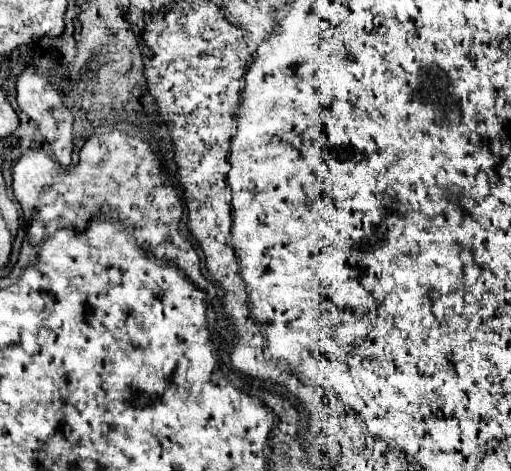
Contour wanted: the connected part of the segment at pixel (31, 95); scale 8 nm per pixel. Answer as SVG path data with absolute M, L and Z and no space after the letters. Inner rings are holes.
M26 67L18 77L16 77L16 101L22 113L26 113L30 119L38 123L38 129L42 137L52 145L54 157L62 165L70 165L70 155L72 155L72 113L70 109L62 103L58 91L36 71L36 67Z

